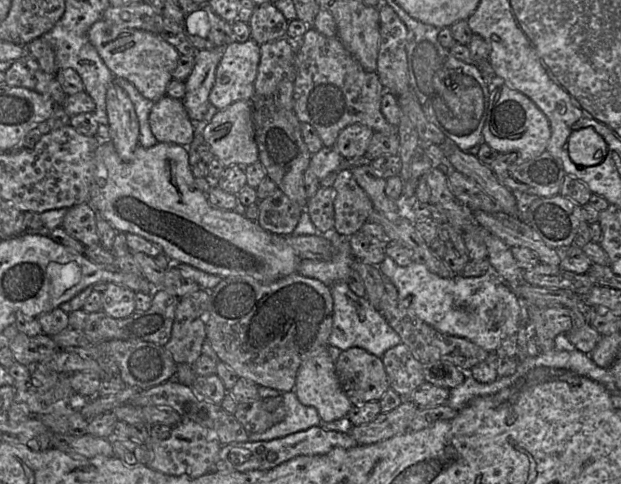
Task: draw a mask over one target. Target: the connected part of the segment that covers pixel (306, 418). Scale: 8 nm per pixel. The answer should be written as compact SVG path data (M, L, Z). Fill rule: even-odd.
M294 391L281 393L281 398L286 410L285 418L264 432L249 434L249 441L269 441L321 424L316 408L303 405Z

